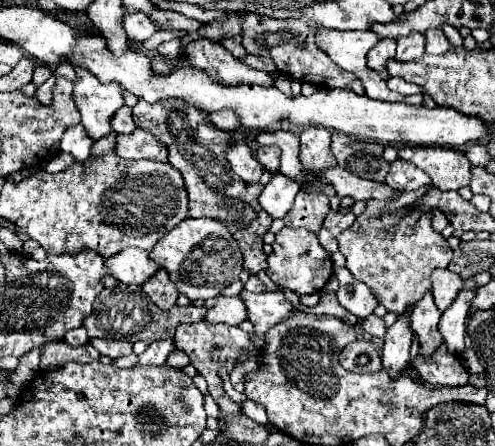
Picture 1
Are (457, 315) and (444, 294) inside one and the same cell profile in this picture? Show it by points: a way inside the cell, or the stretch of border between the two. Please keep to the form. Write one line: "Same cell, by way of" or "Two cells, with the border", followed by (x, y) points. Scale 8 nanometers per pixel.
Two cells, with the border (442, 313), (454, 302), (458, 291), (464, 288)

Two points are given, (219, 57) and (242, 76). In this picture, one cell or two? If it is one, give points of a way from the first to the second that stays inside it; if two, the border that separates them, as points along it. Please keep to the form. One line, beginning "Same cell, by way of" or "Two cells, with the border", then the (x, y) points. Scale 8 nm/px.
Same cell, by way of (230, 62)

